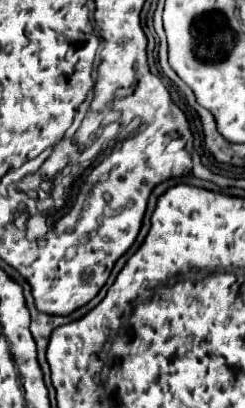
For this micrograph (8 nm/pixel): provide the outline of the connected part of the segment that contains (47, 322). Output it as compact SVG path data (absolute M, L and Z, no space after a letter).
M31 309L31 333L37 341L37 349L39 349L39 359L45 361L45 349L47 349L47 341L49 335L55 327L63 325L63 323L71 323L73 319L79 317L79 311L71 313L71 315L63 315L63 317L55 317L55 315L47 315L41 313L37 309Z

